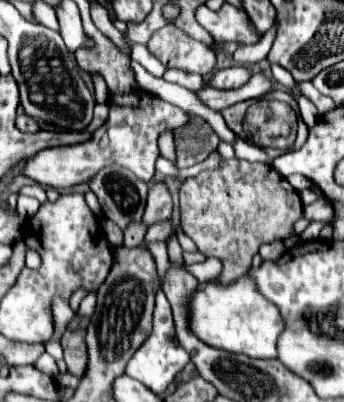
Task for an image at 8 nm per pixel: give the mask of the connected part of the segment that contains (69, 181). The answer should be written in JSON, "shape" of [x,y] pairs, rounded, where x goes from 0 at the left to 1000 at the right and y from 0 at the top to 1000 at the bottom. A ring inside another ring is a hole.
{"shape":[[[398,221],[369,236],[317,236],[317,296],[311,306],[276,326],[259,351],[230,361],[189,361],[189,366],[148,366],[108,381],[73,405],[73,435],[108,450],[125,465],[189,470],[206,460],[259,455],[270,435],[282,435],[299,415],[328,405],[369,415],[387,425],[410,450],[433,455],[451,430],[451,400],[462,391],[456,346],[474,326],[509,326],[515,316],[538,316],[555,291],[526,276],[520,266],[480,256],[474,246]]]}

